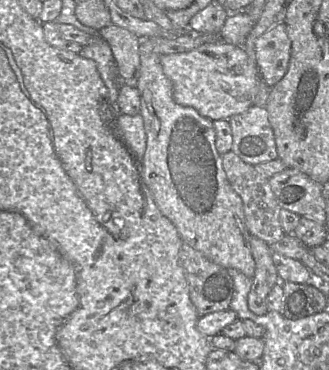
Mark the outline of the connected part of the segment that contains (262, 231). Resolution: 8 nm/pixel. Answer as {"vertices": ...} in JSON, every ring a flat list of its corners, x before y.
{"vertices":[[232,150,222,155,222,165,230,185,242,199,246,226,250,235,268,245,280,241,285,236,279,218,281,207,270,187,269,178,261,175,255,166,245,163]]}

